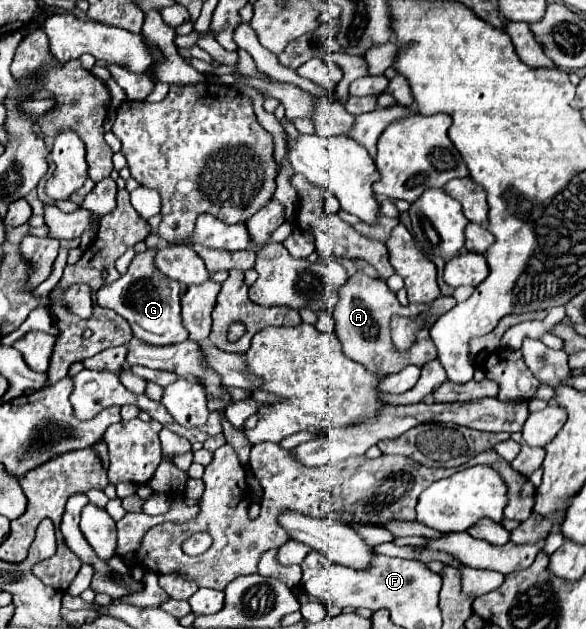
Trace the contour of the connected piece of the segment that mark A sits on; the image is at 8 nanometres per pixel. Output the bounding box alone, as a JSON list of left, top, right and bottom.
[335,274,455,376]

